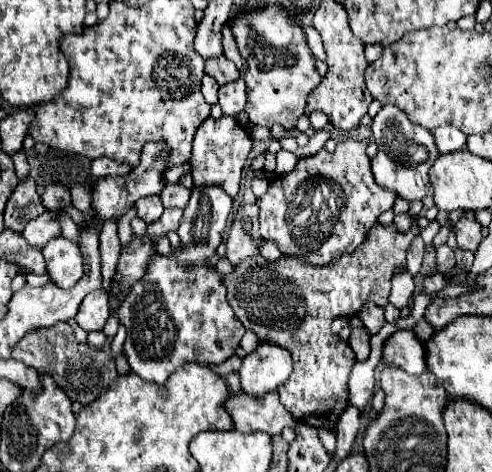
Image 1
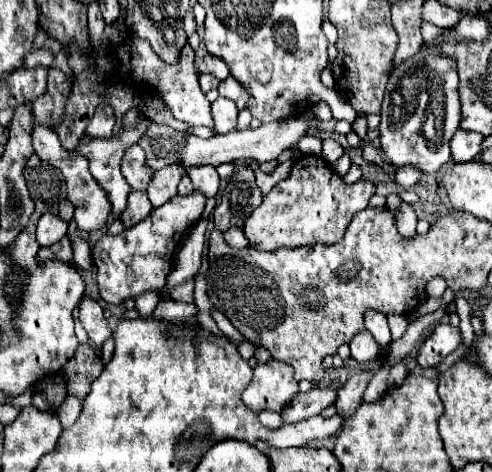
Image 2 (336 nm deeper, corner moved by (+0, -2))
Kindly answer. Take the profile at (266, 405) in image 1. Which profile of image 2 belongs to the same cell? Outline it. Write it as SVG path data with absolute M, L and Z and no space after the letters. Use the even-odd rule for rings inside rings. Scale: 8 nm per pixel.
M320 387L320 389L310 389L306 393L300 393L290 401L290 407L282 411L282 423L298 423L302 419L308 419L312 415L318 415L322 409L334 403L336 397L336 387Z

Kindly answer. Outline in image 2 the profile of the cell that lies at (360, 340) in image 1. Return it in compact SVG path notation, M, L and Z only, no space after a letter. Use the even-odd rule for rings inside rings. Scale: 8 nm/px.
M370 331L356 333L350 341L350 349L352 349L352 359L356 359L358 363L370 363L380 353L380 347L374 341L374 337L370 335Z

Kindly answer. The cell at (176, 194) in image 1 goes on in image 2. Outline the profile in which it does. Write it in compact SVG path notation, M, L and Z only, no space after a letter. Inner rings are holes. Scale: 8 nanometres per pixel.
M170 165L170 167L156 171L150 181L150 187L148 187L150 203L154 207L158 207L158 205L164 205L166 201L170 201L172 197L176 197L180 179L182 179L182 169L178 165Z

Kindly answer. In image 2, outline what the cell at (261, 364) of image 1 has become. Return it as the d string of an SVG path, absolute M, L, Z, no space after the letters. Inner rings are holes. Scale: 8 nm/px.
M270 359L254 367L254 377L242 393L242 401L254 413L264 409L280 413L296 393L298 381L294 379L294 369L288 363Z

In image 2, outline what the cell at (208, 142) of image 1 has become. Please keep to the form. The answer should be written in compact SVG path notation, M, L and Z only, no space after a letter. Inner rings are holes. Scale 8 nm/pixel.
M216 99L212 103L212 117L214 117L214 131L216 133L228 133L236 127L236 115L238 107L230 99Z

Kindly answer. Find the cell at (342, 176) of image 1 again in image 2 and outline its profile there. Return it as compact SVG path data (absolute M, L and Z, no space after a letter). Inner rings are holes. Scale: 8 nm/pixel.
M302 155L294 161L290 175L276 183L276 187L264 197L262 205L244 221L244 233L250 245L260 251L274 251L278 247L312 247L318 243L334 245L346 233L354 213L362 211L374 193L374 181L360 179L356 183L346 183L324 157Z

